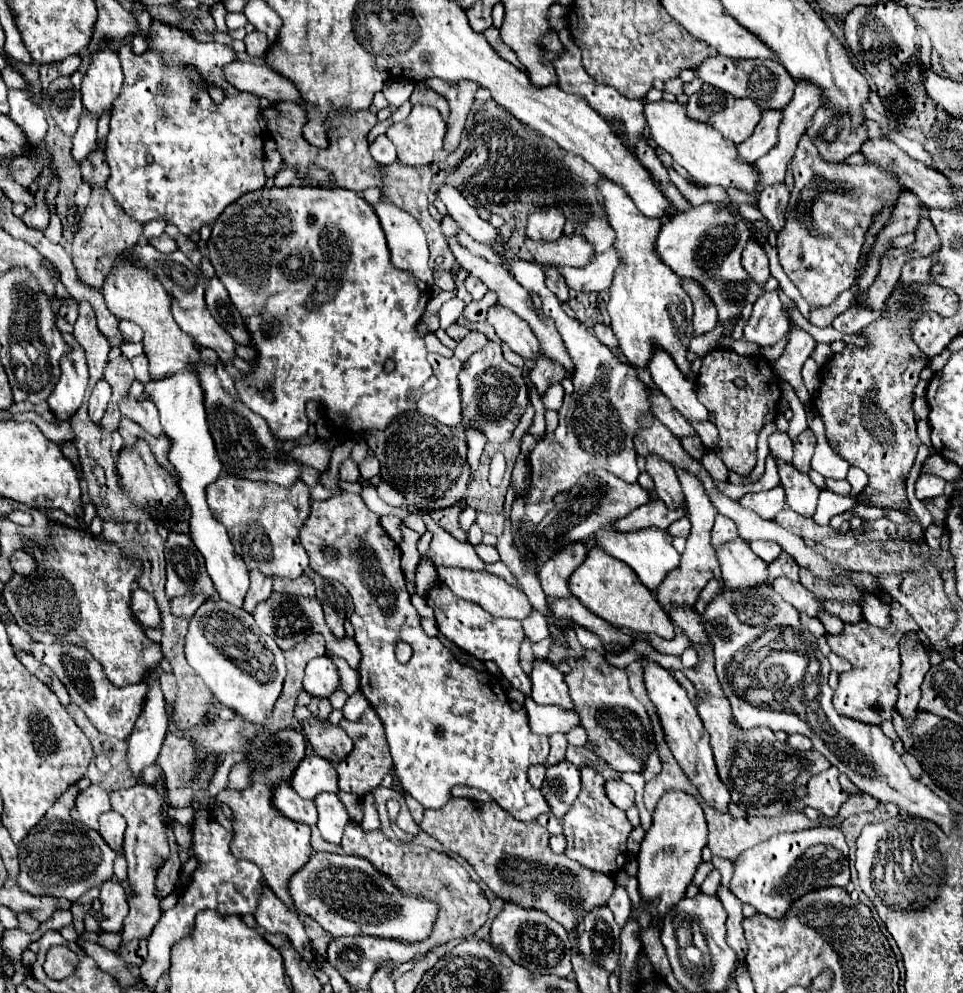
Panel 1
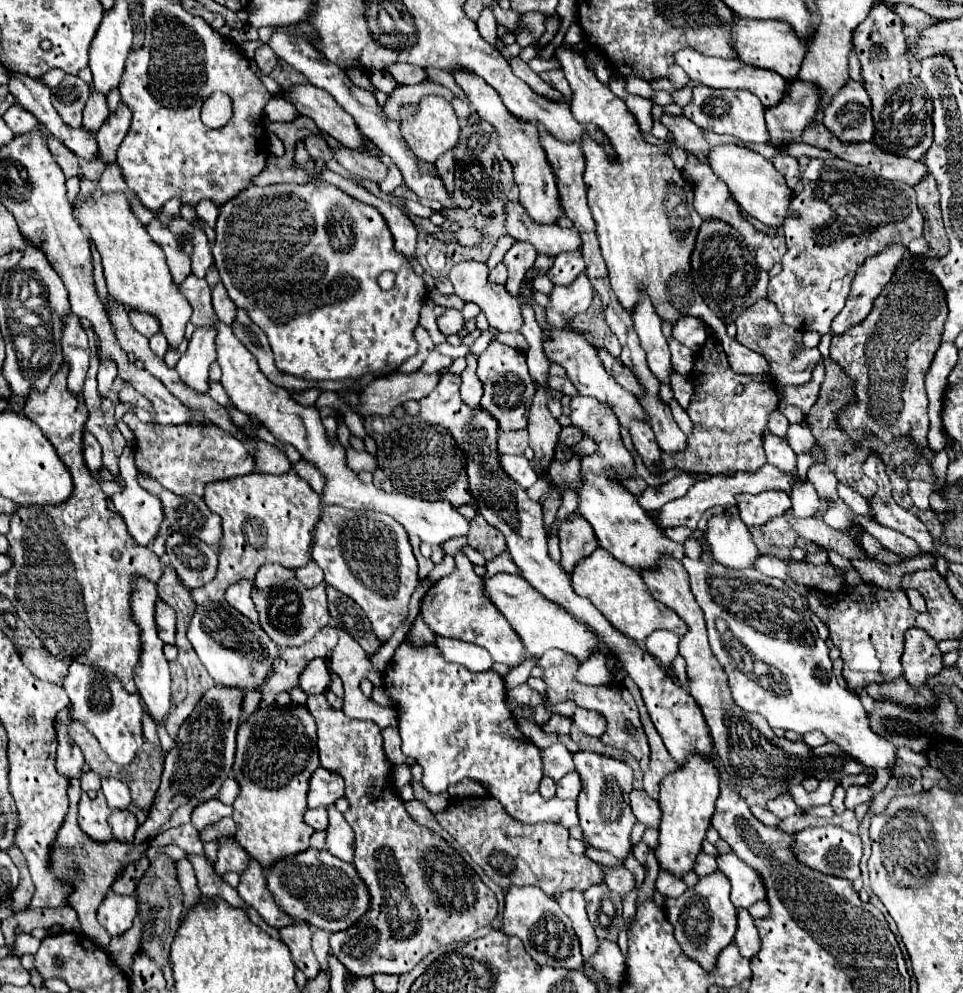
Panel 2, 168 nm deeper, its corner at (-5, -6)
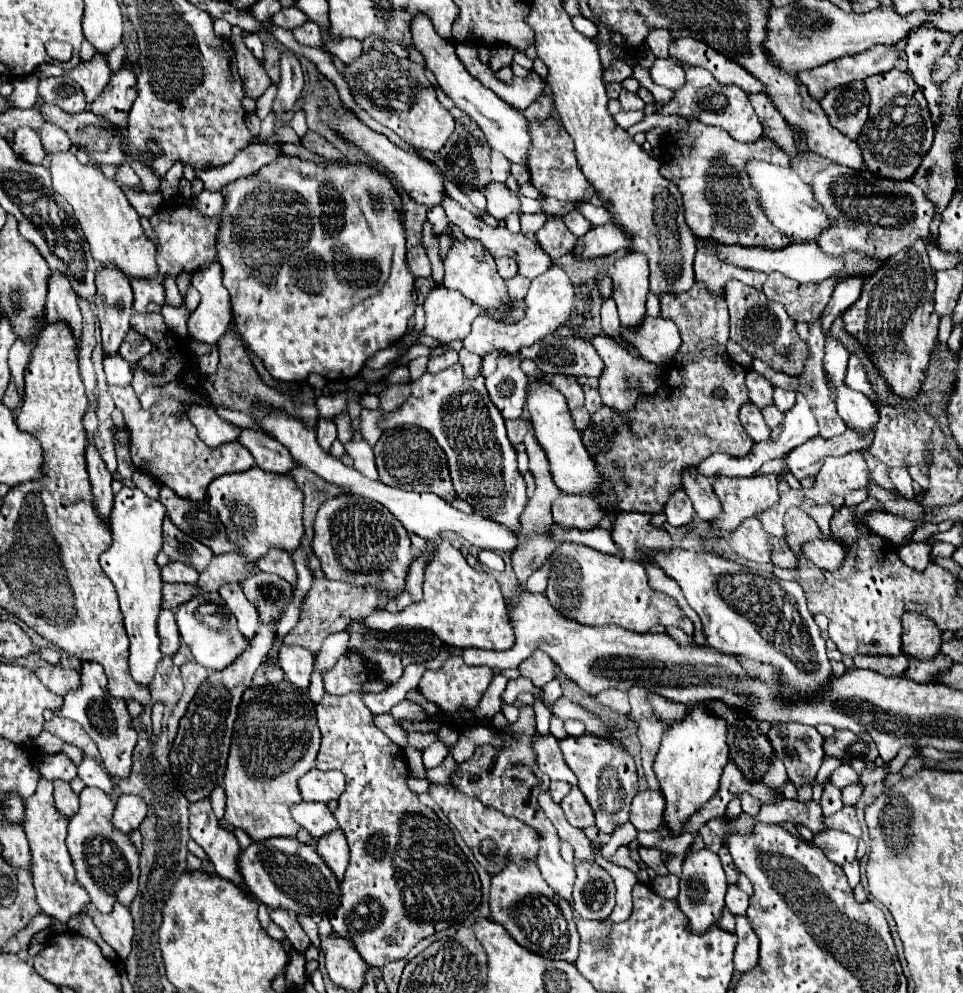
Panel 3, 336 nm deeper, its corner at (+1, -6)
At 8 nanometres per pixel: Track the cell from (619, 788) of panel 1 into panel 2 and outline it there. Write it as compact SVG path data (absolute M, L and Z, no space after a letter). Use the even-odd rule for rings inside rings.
M633 790L631 792L631 808L633 814L639 822L643 822L649 828L657 828L659 826L659 818L661 818L661 810L659 810L659 802L653 800L651 796L647 796L645 790Z

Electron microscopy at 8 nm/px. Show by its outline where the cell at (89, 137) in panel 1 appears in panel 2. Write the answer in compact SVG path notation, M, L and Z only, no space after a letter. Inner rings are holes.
M89 94L87 106L83 110L83 126L91 132L97 132L107 116L109 116L107 96L105 94Z

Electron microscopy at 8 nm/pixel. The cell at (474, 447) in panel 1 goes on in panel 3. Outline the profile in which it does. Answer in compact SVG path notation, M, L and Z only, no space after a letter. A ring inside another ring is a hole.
M465 348L459 352L459 364L463 366L463 374L465 378L475 378L479 374L479 366L481 366L481 356L467 352Z

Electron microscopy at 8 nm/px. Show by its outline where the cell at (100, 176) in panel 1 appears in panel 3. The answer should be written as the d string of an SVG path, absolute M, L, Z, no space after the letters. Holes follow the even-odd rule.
M121 68L111 78L107 90L101 92L101 98L97 98L97 102L93 102L93 108L89 110L119 130L125 128L127 114L131 110L135 96L137 96L137 82L133 78L133 72Z

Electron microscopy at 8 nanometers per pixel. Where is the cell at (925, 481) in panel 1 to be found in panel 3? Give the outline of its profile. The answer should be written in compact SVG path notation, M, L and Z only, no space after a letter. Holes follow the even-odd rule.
M893 468L893 470L889 472L889 476L891 476L893 484L897 486L897 490L899 490L899 494L901 494L903 498L915 498L913 480L911 480L907 468Z

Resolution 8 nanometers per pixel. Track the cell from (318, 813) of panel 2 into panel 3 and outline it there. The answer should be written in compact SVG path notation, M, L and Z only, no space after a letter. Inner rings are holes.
M301 802L301 804L293 806L293 818L315 840L337 828L337 820L329 812L329 808L325 804L319 804L319 802Z

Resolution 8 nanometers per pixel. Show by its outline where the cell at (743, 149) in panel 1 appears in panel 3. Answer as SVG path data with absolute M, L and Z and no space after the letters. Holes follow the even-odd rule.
M895 44L891 46L871 46L869 50L865 50L863 54L855 54L855 56L845 56L845 58L837 58L833 62L827 62L825 66L819 66L815 70L803 70L797 74L797 78L807 86L807 92L813 100L821 100L831 88L839 88L839 86L845 86L853 80L865 80L869 76L875 76L875 74L881 74L881 72L889 72L895 68L895 64L903 58L903 52L897 50Z

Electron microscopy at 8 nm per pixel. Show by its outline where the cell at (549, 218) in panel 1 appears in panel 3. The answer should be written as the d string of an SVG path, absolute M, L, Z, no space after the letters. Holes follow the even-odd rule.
M417 18L413 22L413 42L417 42L417 50L423 54L427 68L435 74L437 84L443 88L443 92L455 102L457 108L461 108L485 134L491 150L499 150L511 164L529 164L529 148L531 148L531 134L529 134L529 122L525 122L525 116L509 106L505 100L501 100L493 90L485 88L481 82L477 82L461 60L455 54L455 48L451 42L445 42L433 28L433 24L427 18Z

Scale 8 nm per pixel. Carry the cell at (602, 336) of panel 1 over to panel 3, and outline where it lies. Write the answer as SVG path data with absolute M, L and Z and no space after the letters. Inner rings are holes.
M593 336L591 338L591 344L593 348L599 352L599 356L603 358L605 362L605 374L599 378L599 394L603 398L603 404L611 410L615 410L619 416L625 418L625 422L629 422L627 418L627 412L635 408L637 404L637 394L633 394L633 390L629 390L627 382L629 378L633 378L633 374L637 374L637 378L641 378L641 382L645 382L645 390L657 390L657 386L661 384L661 378L663 378L663 372L659 370L659 366L653 366L653 362L645 362L645 360L639 360L639 358L633 358L627 350L623 350L613 338L609 336Z

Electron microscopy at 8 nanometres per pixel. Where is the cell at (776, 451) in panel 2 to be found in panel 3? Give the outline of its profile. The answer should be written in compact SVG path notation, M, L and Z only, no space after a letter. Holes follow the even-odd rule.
M745 404L741 408L741 424L745 426L747 434L753 438L753 442L767 442L771 438L771 428L765 424L761 412L753 404Z

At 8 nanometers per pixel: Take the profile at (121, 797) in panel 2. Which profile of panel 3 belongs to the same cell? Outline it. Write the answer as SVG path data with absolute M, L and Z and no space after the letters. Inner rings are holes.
M85 758L81 762L81 766L77 768L77 774L79 774L79 778L87 786L95 786L95 788L101 788L105 794L113 794L113 782L111 782L111 778L107 776L107 772L95 760Z

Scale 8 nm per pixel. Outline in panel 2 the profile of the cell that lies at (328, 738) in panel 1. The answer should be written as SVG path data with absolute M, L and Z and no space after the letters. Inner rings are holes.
M324 694L309 695L306 706L317 720L317 746L321 766L345 778L345 798L349 810L343 814L355 832L355 870L363 878L371 894L371 910L363 914L363 922L355 922L351 930L331 934L331 952L341 964L357 976L373 974L405 974L433 950L461 942L475 930L491 924L497 916L495 894L483 884L477 872L451 848L439 834L417 824L405 810L405 800L391 784L391 762L383 750L381 728L371 720L347 718L343 710L333 710Z

